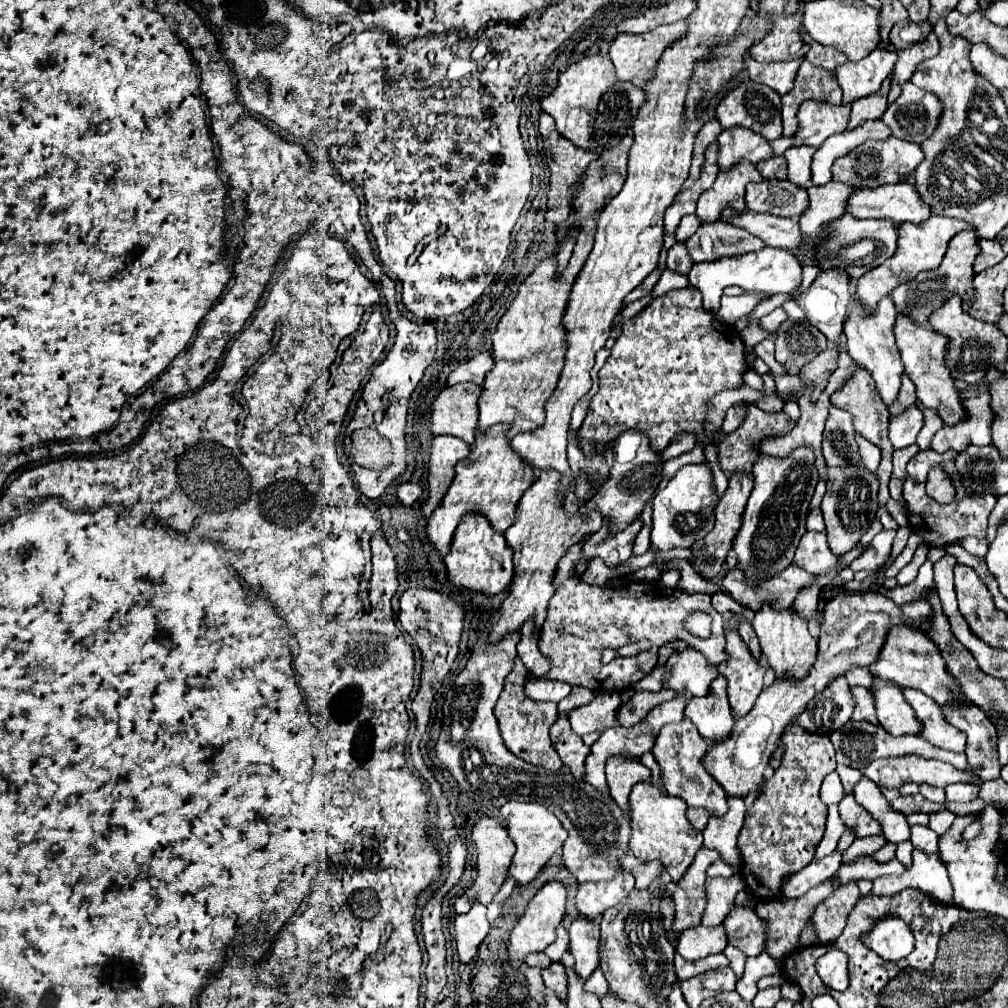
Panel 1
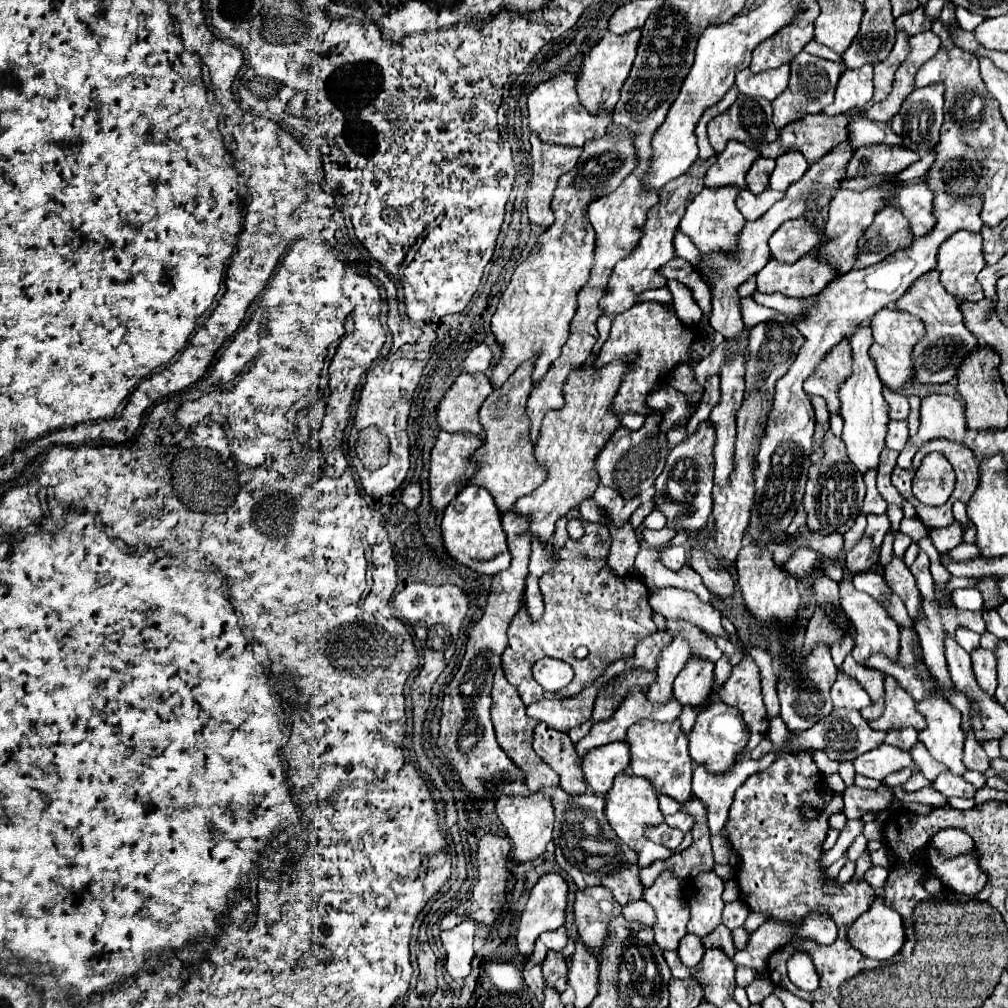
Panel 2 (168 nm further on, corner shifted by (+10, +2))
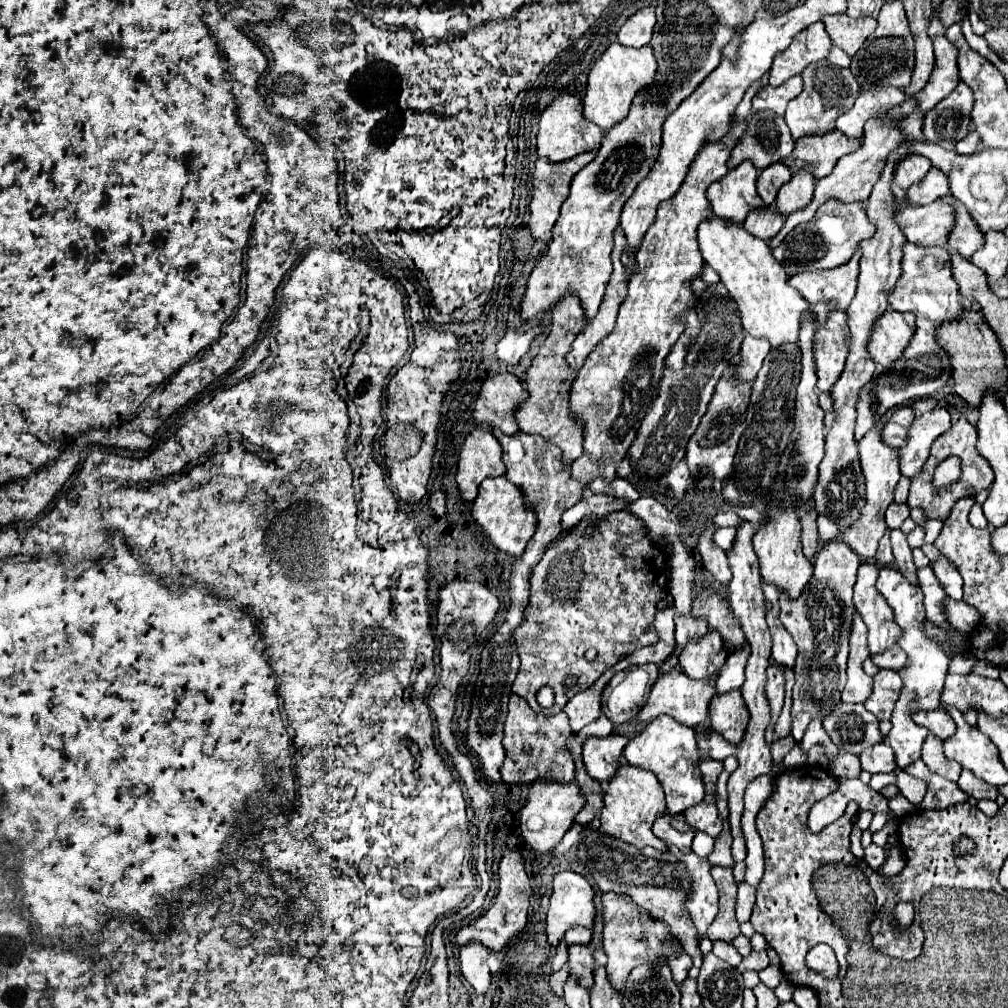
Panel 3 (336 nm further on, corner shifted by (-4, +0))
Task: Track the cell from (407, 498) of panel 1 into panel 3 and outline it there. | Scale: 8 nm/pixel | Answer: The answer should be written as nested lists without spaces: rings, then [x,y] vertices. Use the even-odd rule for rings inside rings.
[[[432,492],[428,504],[436,514],[444,514],[446,512],[446,494],[444,492]]]

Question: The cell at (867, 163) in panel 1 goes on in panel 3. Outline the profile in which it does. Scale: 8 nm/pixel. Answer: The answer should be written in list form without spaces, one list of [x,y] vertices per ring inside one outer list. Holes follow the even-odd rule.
[[[908,154],[908,156],[900,158],[896,162],[894,176],[892,176],[892,194],[894,194],[894,198],[902,200],[902,192],[906,192],[906,188],[910,184],[916,184],[918,180],[922,180],[922,176],[926,176],[926,172],[930,168],[932,168],[932,164],[924,156]]]

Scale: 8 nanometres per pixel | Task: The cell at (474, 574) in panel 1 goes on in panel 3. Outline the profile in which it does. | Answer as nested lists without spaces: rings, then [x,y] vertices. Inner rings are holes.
[[[504,476],[502,478],[488,478],[480,484],[478,498],[472,504],[472,518],[482,528],[488,542],[496,550],[502,550],[510,556],[520,556],[524,552],[526,542],[530,540],[530,534],[534,534],[534,524],[536,524],[534,512],[528,512],[524,508],[522,492],[518,490],[516,484],[508,482]]]

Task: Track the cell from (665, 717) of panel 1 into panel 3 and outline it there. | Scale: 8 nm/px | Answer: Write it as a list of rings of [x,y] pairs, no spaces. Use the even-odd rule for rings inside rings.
[[[692,614],[676,616],[676,646],[682,650],[690,640],[702,638],[708,632],[706,620],[694,620]]]

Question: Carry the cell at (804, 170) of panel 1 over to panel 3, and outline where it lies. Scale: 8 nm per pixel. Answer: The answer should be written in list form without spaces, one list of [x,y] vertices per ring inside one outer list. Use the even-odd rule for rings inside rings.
[[[798,170],[796,174],[792,174],[792,178],[786,184],[782,184],[778,192],[778,198],[776,198],[778,212],[786,216],[794,208],[806,206],[810,202],[812,192],[814,192],[814,176],[806,170],[804,172]]]

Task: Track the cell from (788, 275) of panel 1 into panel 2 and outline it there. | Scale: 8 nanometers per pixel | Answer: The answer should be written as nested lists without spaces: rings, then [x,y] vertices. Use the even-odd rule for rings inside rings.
[[[810,254],[796,264],[770,260],[758,272],[758,290],[766,294],[782,292],[786,296],[816,296],[832,280],[836,280],[836,270],[832,270],[828,262],[820,262],[816,254]]]

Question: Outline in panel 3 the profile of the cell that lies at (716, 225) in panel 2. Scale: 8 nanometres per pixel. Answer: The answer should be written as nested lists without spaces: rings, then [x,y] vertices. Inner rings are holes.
[[[712,216],[698,226],[698,244],[702,258],[718,272],[728,294],[738,304],[742,326],[752,336],[766,336],[772,346],[798,340],[800,314],[806,312],[810,304],[786,284],[788,276],[782,272],[782,268],[778,268],[778,262],[762,238],[750,234],[738,222]]]

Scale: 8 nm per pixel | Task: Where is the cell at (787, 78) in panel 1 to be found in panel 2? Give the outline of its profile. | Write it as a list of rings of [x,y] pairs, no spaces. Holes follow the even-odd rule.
[[[788,64],[774,68],[774,70],[764,70],[760,74],[754,74],[748,68],[744,68],[736,74],[736,86],[742,94],[762,96],[762,98],[772,102],[780,92],[786,90],[788,78],[790,78],[790,66]]]

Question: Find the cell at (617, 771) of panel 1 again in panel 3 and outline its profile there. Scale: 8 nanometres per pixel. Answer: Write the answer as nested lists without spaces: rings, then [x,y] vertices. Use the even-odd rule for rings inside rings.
[[[618,734],[586,740],[582,760],[588,774],[598,782],[608,782],[620,768],[628,740],[630,738],[618,736]]]

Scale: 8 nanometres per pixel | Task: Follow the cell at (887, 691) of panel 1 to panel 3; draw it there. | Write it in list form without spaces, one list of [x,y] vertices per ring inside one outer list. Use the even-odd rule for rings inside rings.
[[[914,710],[912,712],[912,720],[924,728],[928,728],[934,736],[938,736],[940,740],[946,740],[948,736],[952,736],[954,732],[954,722],[950,720],[950,716],[946,716],[946,712],[942,710]]]

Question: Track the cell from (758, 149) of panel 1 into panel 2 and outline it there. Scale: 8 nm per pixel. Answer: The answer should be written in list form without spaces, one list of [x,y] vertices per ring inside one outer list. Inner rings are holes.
[[[730,142],[714,166],[708,168],[704,176],[706,188],[722,188],[722,186],[738,186],[740,190],[746,188],[744,176],[750,170],[752,162],[756,160],[758,152],[750,150],[742,142]]]

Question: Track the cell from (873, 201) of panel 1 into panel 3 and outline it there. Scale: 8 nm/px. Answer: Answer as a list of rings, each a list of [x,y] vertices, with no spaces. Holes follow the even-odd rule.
[[[948,194],[948,196],[940,198],[940,200],[954,208],[954,226],[952,226],[952,230],[948,234],[946,248],[956,250],[964,258],[970,258],[984,242],[982,232],[978,230],[974,220],[970,220],[970,214],[966,212],[966,206],[962,202],[954,200],[952,194]]]

